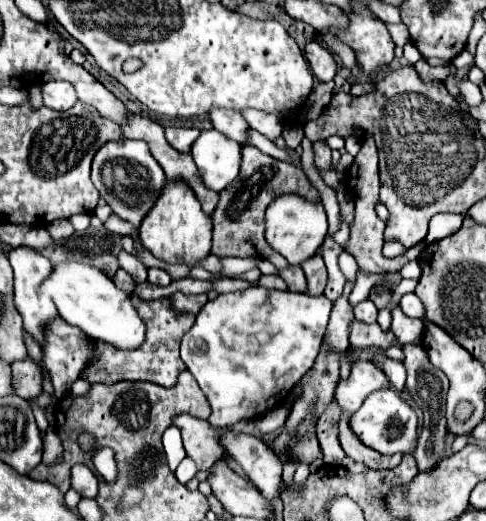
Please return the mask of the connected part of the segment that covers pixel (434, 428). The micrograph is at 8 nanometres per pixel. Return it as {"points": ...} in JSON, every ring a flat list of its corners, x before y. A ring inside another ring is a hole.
{"points":[[403,344,401,350,405,354,403,364,407,368,407,390,413,396,413,400,417,402,417,406,423,410,423,430,421,430,421,438,419,438,419,444,417,444,413,456,417,460,419,472,427,472,427,470,433,470,445,458,445,448,447,448,447,420,445,420,447,376,443,376,443,372,439,372,439,368,435,368,427,360,427,352,423,352,423,348,419,344]]}

